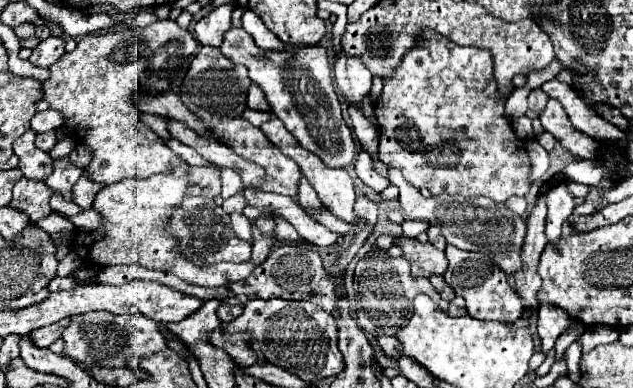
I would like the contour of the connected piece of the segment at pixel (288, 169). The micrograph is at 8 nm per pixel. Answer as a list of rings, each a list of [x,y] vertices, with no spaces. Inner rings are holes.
[[[202,47],[200,53],[190,63],[188,75],[182,83],[180,97],[186,103],[186,107],[190,107],[190,111],[206,119],[206,125],[210,127],[210,131],[214,131],[214,135],[218,135],[220,141],[224,141],[244,159],[254,161],[256,165],[262,165],[268,171],[270,179],[262,185],[262,191],[290,195],[296,201],[296,189],[300,179],[298,165],[282,151],[278,151],[278,147],[274,147],[260,129],[242,121],[240,117],[242,111],[246,109],[248,87],[250,87],[250,77],[246,75],[246,67],[226,61],[226,57],[220,53],[218,47]],[[266,143],[270,143],[270,147],[266,147]]]

